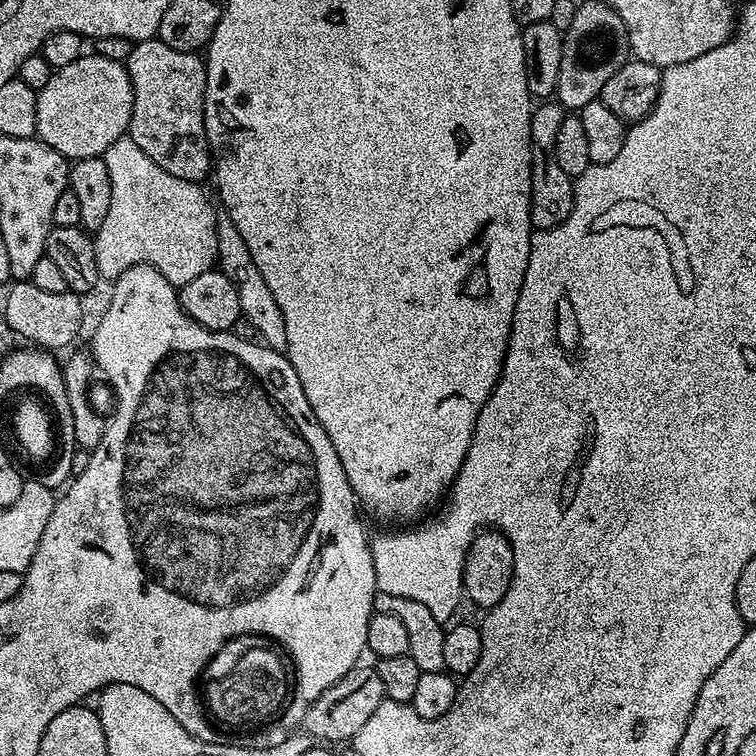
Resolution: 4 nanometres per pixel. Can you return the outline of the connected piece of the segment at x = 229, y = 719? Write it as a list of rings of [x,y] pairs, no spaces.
[[[249,634],[228,640],[204,667],[202,696],[213,717],[236,728],[268,724],[288,704],[294,692],[294,665],[288,649],[270,636]]]

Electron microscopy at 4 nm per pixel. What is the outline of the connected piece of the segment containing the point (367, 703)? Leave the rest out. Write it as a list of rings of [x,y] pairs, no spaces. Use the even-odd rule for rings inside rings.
[[[357,666],[344,675],[338,682],[334,682],[334,686],[330,686],[319,698],[311,701],[307,705],[308,708],[304,712],[304,728],[313,736],[313,741],[328,742],[324,740],[344,740],[340,742],[348,742],[351,736],[354,738],[360,736],[362,726],[366,726],[366,721],[370,718],[370,714],[374,714],[378,710],[378,706],[386,699],[384,687],[382,686],[382,678],[378,678],[375,667]]]

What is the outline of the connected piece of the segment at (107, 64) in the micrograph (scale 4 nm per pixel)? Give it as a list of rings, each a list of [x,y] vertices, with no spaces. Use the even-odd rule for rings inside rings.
[[[85,54],[78,62],[55,69],[50,82],[37,92],[36,101],[36,136],[58,150],[58,154],[75,162],[82,158],[103,157],[109,146],[126,135],[134,106],[134,90],[128,69],[121,61]]]

